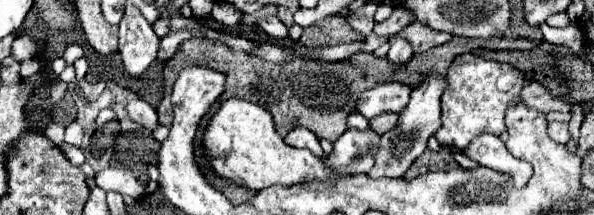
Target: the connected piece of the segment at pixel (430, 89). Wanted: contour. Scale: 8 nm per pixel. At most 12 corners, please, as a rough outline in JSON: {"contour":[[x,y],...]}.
{"contour":[[431,74],[381,136],[371,178],[401,178],[441,128],[447,82]]}

